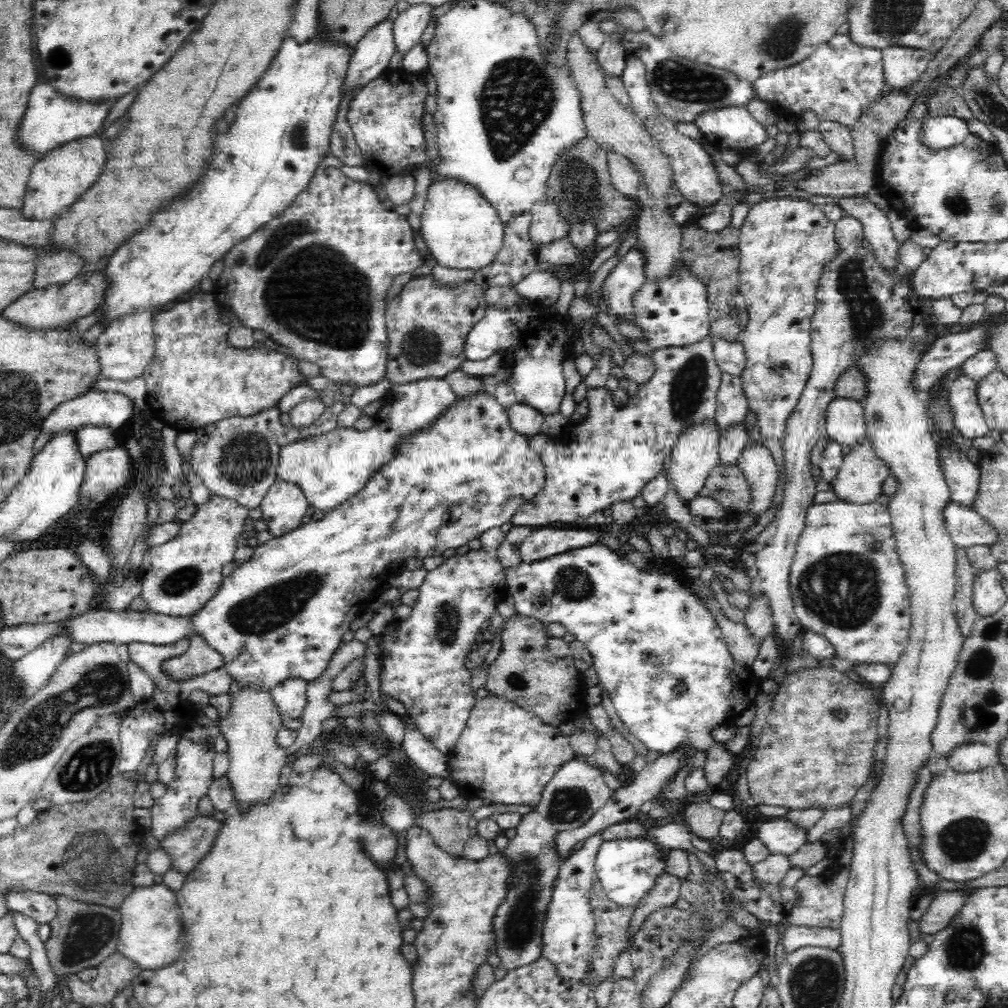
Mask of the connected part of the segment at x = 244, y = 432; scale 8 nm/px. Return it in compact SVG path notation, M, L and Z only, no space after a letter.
M338 401L326 407L326 412L318 417L318 424L311 424L308 427L294 427L292 423L282 425L280 423L280 413L276 406L264 409L254 416L233 416L212 423L208 427L196 428L197 437L193 446L193 472L195 476L209 488L211 494L223 496L235 500L248 510L260 507L264 495L268 492L271 484L277 480L276 472L278 468L278 454L282 446L296 442L297 440L317 437L318 432L330 432L330 428L336 428L336 418L345 409L346 401Z

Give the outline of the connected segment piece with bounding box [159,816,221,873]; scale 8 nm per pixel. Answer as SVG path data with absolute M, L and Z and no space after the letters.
M197 816L164 837L160 841L159 848L170 855L172 869L189 873L214 844L220 824L213 817Z

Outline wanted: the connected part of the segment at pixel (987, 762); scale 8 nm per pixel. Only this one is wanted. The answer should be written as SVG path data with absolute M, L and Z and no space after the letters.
M966 744L956 748L947 763L954 771L978 772L983 768L990 767L996 762L997 750L995 746L986 744Z

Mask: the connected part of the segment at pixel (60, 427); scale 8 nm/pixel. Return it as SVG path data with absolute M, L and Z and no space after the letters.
M88 390L86 396L79 396L74 400L66 400L58 404L49 416L42 422L39 433L58 433L64 430L80 430L86 424L94 426L109 426L109 428L121 428L127 425L133 414L131 399L119 392L102 392Z

